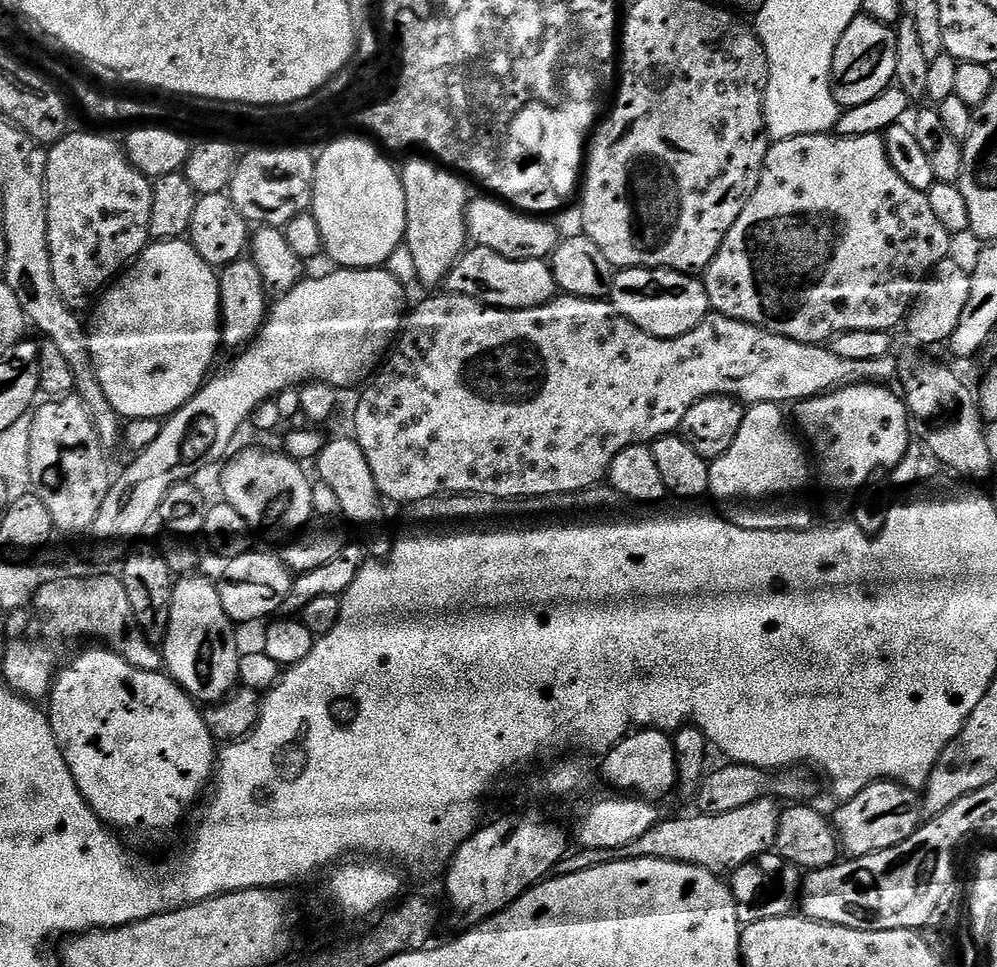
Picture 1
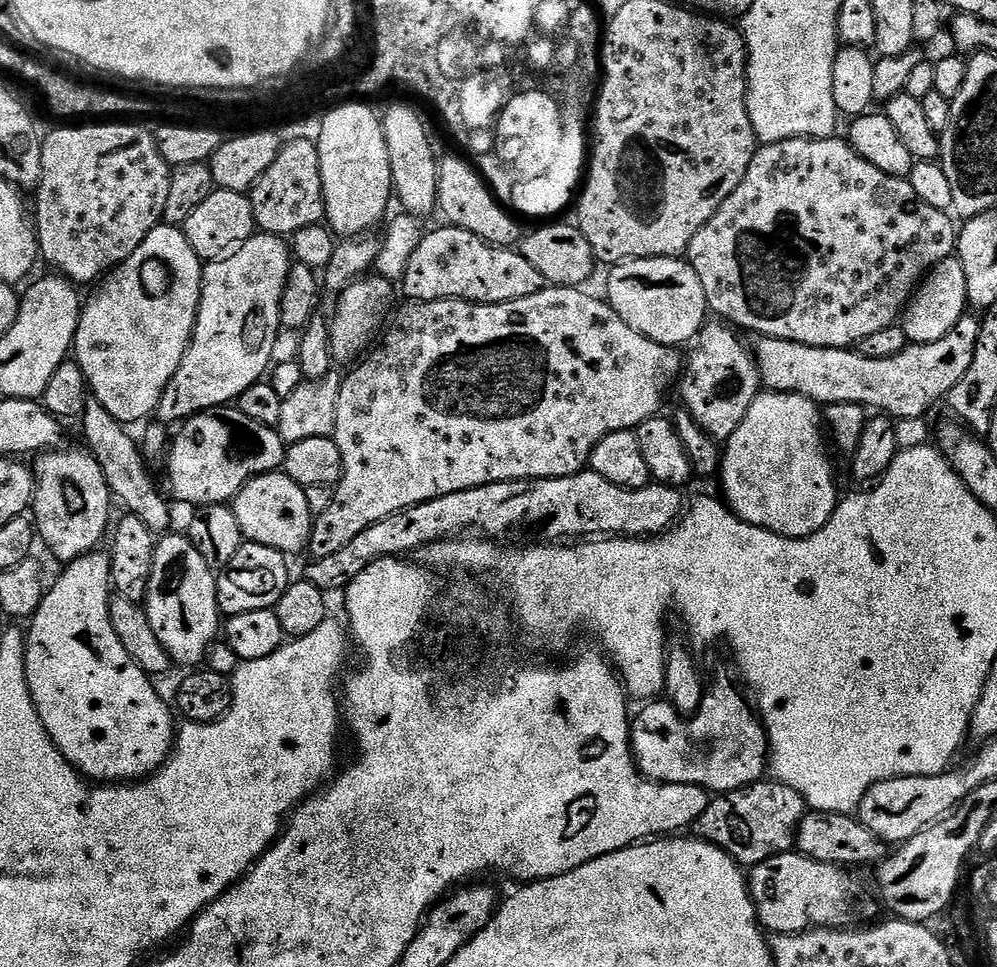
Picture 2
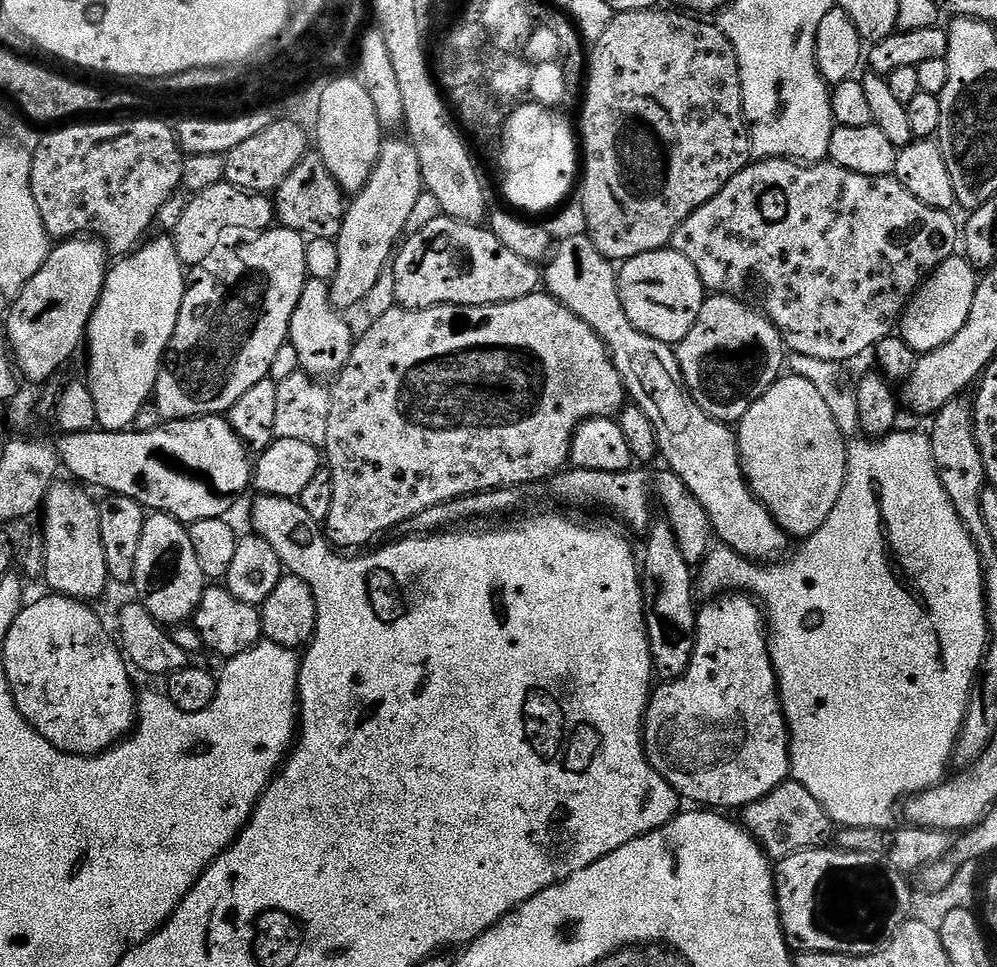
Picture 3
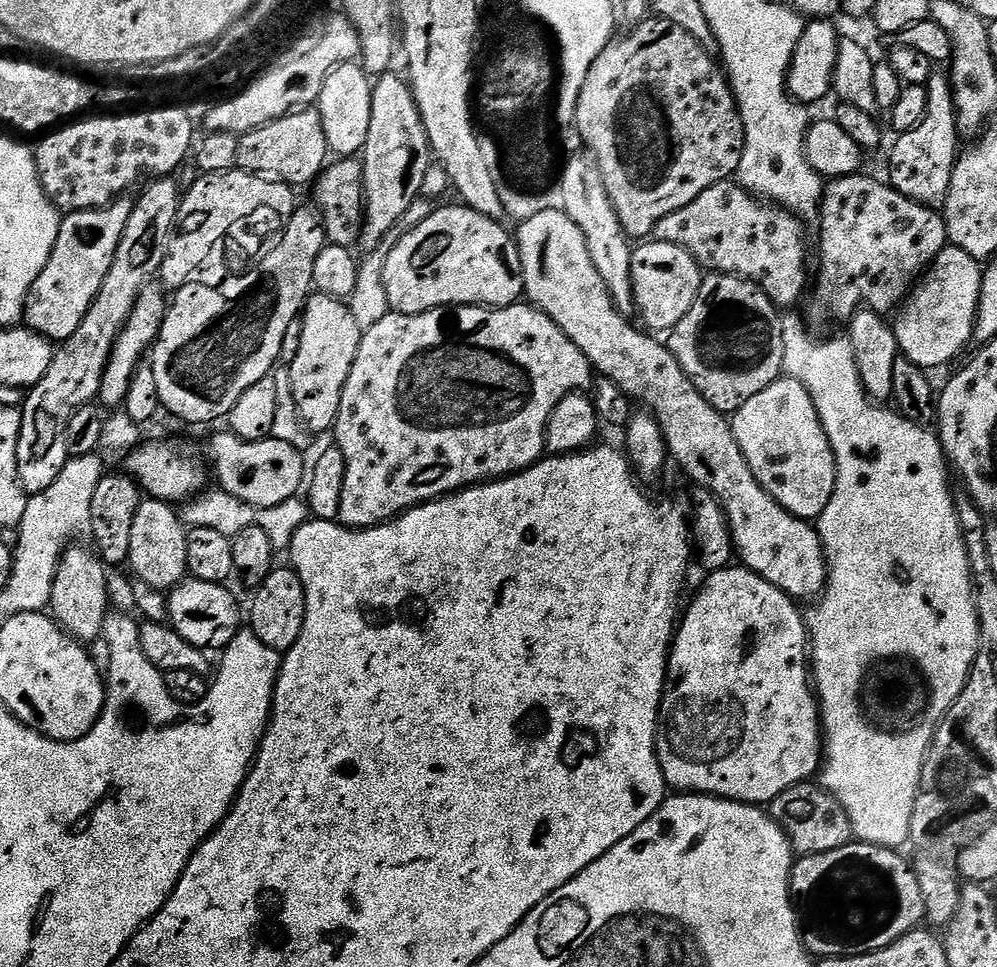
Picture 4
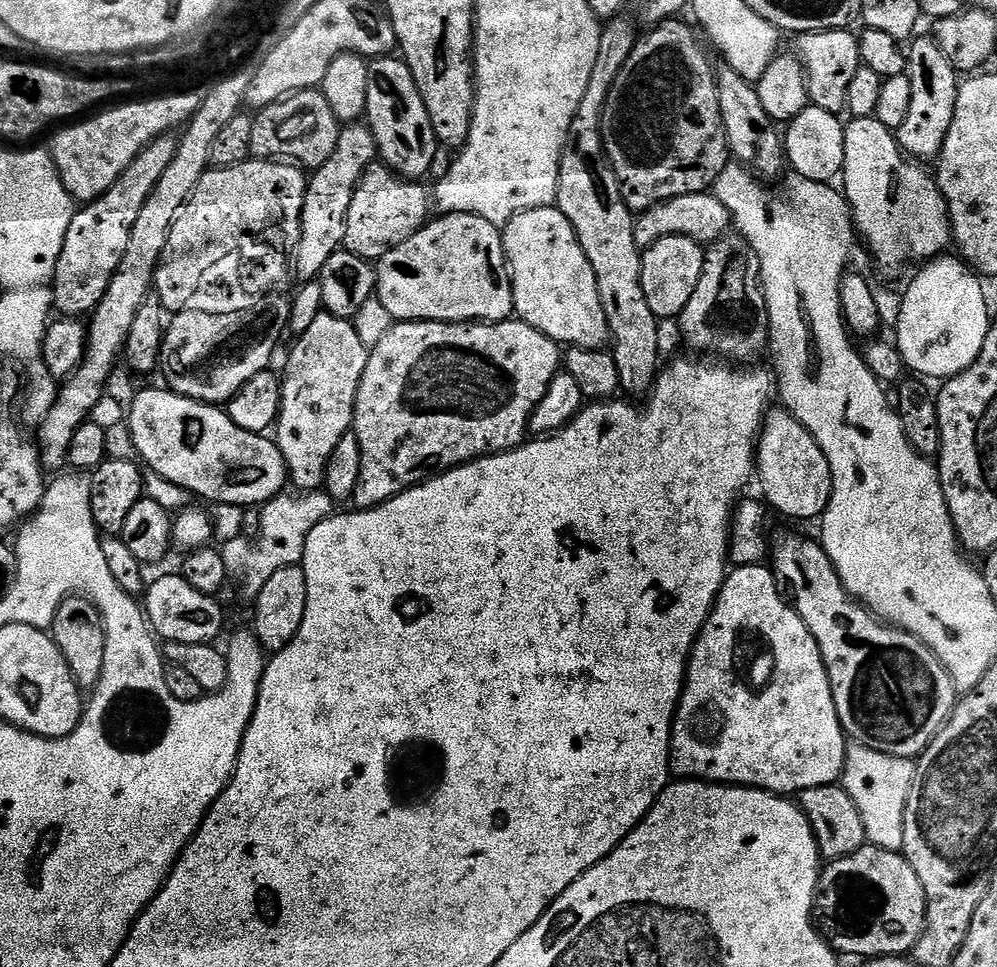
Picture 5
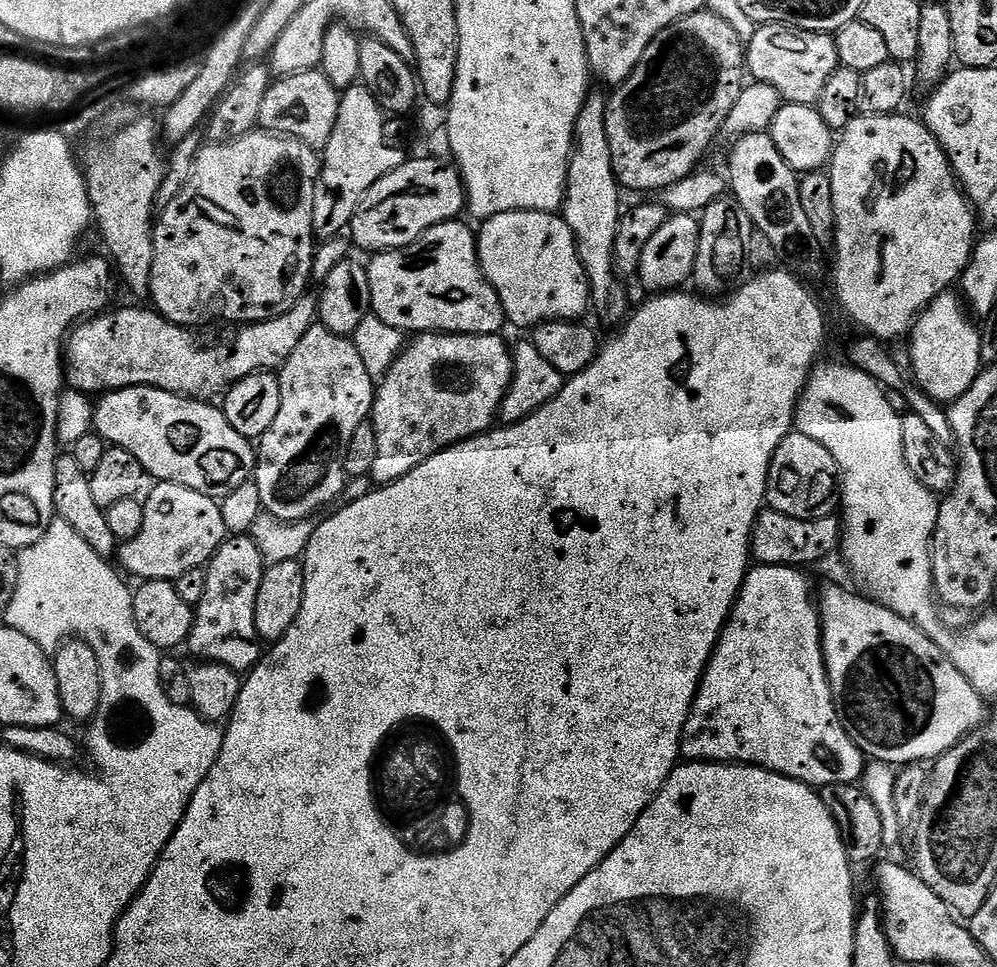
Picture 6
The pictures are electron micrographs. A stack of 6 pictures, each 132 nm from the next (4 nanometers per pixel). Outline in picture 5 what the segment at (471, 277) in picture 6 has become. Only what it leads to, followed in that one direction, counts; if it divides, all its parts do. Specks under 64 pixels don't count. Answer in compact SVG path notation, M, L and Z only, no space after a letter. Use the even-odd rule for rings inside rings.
M449 212L429 219L402 246L398 246L375 265L376 290L374 295L392 315L393 321L437 320L447 324L483 322L497 324L514 312L512 280L508 277L508 260L504 257L504 238L501 229L474 214Z

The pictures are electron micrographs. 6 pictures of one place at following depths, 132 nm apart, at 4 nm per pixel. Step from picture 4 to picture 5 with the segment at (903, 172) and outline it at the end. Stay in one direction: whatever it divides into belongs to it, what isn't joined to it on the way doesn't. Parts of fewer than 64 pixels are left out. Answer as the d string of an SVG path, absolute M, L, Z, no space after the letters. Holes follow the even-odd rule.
M931 35L922 36L913 39L910 44L912 49L909 47L906 52L906 74L911 87L910 114L906 114L906 122L895 129L895 134L900 147L909 157L920 162L932 162L939 157L946 134L950 134L950 122L954 122L958 73Z

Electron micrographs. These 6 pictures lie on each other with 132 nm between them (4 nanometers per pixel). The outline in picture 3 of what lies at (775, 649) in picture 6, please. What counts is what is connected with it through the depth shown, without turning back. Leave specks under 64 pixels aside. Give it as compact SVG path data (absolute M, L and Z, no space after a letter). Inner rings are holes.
M720 594L709 600L712 601L705 608L703 605L696 614L694 658L690 658L686 674L682 674L676 680L661 683L648 701L648 709L644 715L644 753L648 755L650 766L654 766L654 770L658 770L658 774L662 774L662 778L666 778L668 785L685 801L693 800L696 803L693 805L703 806L708 810L728 810L724 808L742 810L747 804L758 802L758 798L770 794L770 790L774 790L789 779L792 763L788 749L788 724L784 720L784 708L780 705L776 671L768 653L768 630L761 605L748 594Z

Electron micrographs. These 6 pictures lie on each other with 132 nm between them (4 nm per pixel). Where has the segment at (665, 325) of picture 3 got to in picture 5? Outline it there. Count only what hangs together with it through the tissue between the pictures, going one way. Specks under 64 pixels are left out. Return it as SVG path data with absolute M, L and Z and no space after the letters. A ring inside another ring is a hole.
M667 236L654 246L650 246L640 257L642 262L642 294L646 294L646 302L650 310L654 310L657 320L667 322L675 321L686 310L686 302L690 302L694 289L698 287L698 278L702 278L705 249L696 240L685 236Z

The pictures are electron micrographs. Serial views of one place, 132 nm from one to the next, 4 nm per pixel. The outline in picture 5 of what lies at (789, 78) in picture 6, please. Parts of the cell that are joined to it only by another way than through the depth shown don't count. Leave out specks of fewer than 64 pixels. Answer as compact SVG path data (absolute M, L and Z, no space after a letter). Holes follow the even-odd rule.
M835 28L829 32L802 32L795 37L795 55L799 57L807 81L811 107L837 114L846 109L846 90L860 69L860 42L852 30Z

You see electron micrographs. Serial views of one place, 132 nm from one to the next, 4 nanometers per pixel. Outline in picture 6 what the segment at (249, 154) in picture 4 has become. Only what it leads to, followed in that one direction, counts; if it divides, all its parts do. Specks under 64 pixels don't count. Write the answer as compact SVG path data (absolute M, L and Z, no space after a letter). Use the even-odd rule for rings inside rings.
M322 70L299 72L277 79L266 90L266 102L262 102L259 127L277 136L289 136L311 148L323 150L334 134L334 122L338 122L341 93L326 78Z

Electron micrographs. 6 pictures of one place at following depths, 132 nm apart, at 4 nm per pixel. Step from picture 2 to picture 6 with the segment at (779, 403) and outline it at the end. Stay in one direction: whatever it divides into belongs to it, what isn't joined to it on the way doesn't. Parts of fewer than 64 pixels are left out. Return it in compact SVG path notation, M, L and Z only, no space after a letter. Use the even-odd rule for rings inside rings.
M795 430L789 432L787 438L778 446L768 471L767 507L778 510L782 514L790 514L790 518L817 520L833 515L842 500L842 477L838 462L814 438L806 438L806 434Z

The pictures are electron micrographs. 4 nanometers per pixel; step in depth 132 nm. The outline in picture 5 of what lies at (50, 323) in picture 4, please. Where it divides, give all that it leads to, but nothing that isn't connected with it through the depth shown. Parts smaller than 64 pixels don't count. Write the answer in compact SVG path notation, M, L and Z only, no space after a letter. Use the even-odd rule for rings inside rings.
M175 135L159 136L151 140L126 166L126 170L96 200L89 200L84 208L73 215L70 230L66 230L66 242L62 242L62 254L58 258L56 273L52 279L52 303L55 311L64 318L87 317L102 302L118 266L122 262L122 254L126 254L126 246L130 242L130 230L146 198L158 186L158 178L168 169L174 154L180 145Z

